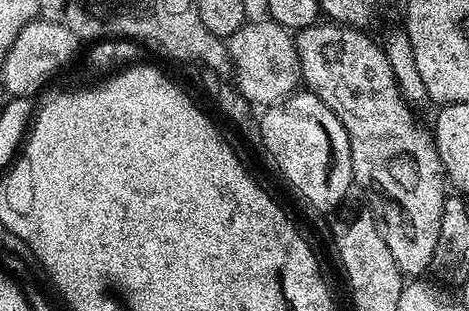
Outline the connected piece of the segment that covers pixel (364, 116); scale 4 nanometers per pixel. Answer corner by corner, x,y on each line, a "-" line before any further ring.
337,23
325,24
307,25
305,29
301,29
295,34
297,59
300,61
300,76
303,84
315,93
318,99
322,99
322,103
326,103
326,107
330,107
330,111
334,111
334,115
338,115
342,127
348,125
346,135
352,133
350,159
353,161
356,157
366,157
366,153
372,153
372,149
366,149
366,143
372,143
378,137
378,139
384,139
384,145
394,145
398,151
410,151
420,161
424,161
430,175
436,175
438,167
444,167
444,165
440,162
440,153
436,150
435,140
430,136
429,130
427,133
412,118
413,106
409,105
400,94
400,88
394,79
394,71
386,59
383,48
377,42
375,45
364,34
366,32
359,28

